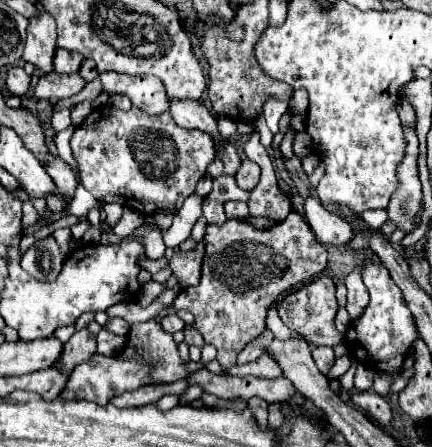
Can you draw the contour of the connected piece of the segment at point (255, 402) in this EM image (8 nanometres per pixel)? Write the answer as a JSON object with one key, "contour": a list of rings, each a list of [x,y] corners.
{"contour":[[[251,397],[249,401],[247,401],[247,409],[253,413],[253,417],[255,417],[255,421],[257,421],[257,425],[261,427],[261,429],[265,429],[267,427],[267,401],[263,401],[261,397]]]}

